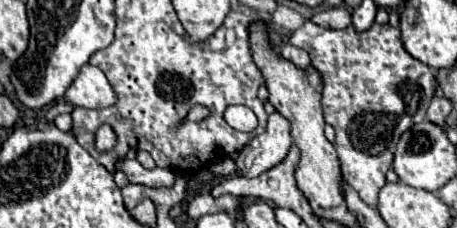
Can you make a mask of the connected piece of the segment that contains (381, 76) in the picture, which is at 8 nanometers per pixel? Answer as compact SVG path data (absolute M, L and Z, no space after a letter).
M312 20L304 22L290 36L290 44L304 48L310 54L312 66L322 74L324 90L322 90L322 110L324 120L336 130L336 152L342 164L344 180L358 192L358 196L372 208L378 204L378 192L386 184L386 172L392 166L396 144L400 136L410 130L414 124L420 124L426 118L428 104L436 92L434 72L422 64L420 60L408 56L402 46L400 30L390 24L372 24L366 32L356 32L352 26L344 30L322 28Z

